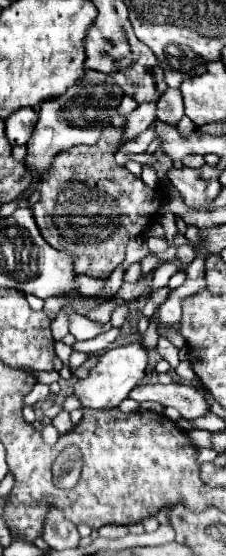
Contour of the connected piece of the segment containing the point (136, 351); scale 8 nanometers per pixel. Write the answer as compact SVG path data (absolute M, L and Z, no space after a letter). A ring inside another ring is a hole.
M140 343L122 345L120 349L108 349L96 363L96 367L90 369L88 377L74 383L74 395L80 399L84 409L114 409L118 407L132 387L136 387L144 379L144 369L148 365L148 353Z

